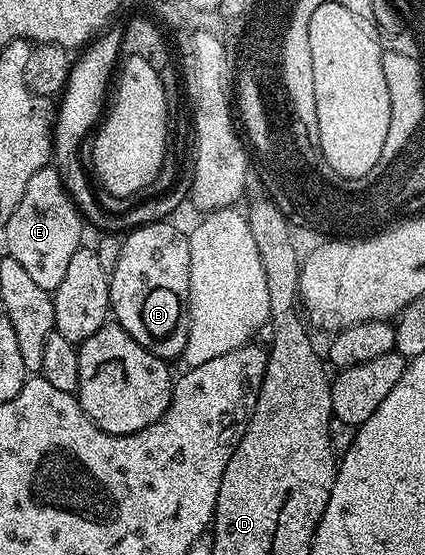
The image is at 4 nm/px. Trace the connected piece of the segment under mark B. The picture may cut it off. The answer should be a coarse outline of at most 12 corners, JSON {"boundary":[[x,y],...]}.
{"boundary":[[169,220],[124,235],[109,309],[147,352],[189,335],[189,240]]}

